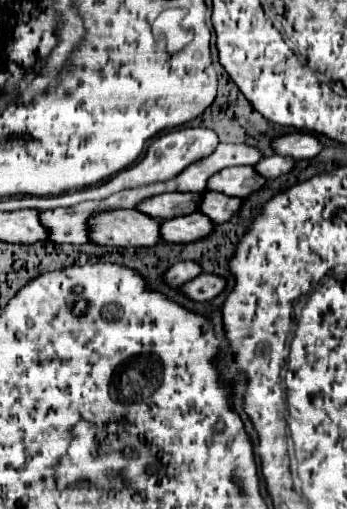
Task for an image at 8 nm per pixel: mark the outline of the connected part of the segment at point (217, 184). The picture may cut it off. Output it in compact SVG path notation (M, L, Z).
M232 167L232 169L222 169L208 181L210 191L220 191L230 197L250 197L252 193L260 191L266 185L266 179L256 173L252 167Z

